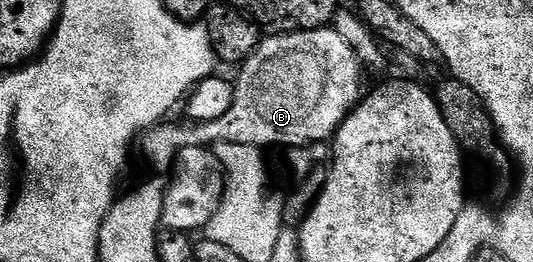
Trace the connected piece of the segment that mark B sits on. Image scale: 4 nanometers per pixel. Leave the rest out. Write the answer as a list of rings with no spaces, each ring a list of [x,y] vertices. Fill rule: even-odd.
[[[334,28],[295,30],[292,34],[265,37],[239,67],[236,96],[226,116],[209,122],[165,121],[145,130],[138,142],[152,170],[173,169],[176,157],[186,148],[215,147],[218,142],[247,146],[309,146],[335,139],[336,131],[360,105],[366,67]]]

